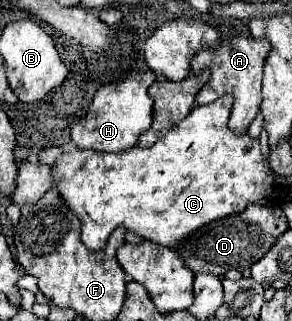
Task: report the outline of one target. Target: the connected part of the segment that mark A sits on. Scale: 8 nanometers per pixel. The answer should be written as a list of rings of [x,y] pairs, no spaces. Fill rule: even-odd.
[[[232,38],[232,40],[226,40],[224,44],[220,44],[220,48],[216,48],[216,50],[202,50],[192,60],[194,74],[200,74],[206,68],[212,72],[210,82],[202,88],[202,92],[198,96],[198,104],[210,102],[210,90],[214,90],[218,98],[232,92],[234,106],[232,106],[232,116],[230,116],[228,126],[234,134],[246,134],[248,126],[252,124],[252,120],[258,114],[260,100],[262,100],[262,96],[260,96],[262,70],[264,70],[264,62],[268,58],[268,52],[270,52],[270,42],[268,40]]]

